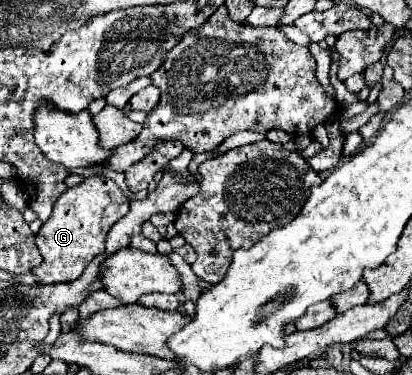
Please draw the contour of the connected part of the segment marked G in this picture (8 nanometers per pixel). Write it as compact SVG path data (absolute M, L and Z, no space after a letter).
M90 175L80 185L66 189L54 205L50 219L42 225L36 235L36 245L44 257L42 265L32 269L38 283L68 283L82 275L86 265L104 253L104 243L110 227L128 213L128 197L122 189L106 177Z

